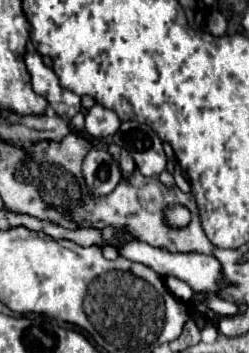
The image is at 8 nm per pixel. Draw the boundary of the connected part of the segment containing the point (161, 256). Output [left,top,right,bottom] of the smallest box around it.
[118,240,224,294]

